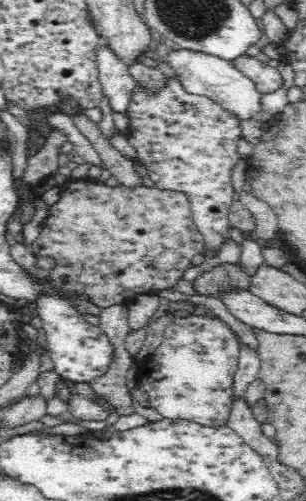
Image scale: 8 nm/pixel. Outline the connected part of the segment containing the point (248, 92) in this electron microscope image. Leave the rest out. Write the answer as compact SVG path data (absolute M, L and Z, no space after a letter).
M185 48L171 49L166 57L174 69L176 78L192 95L201 95L213 101L219 108L229 112L231 116L240 119L252 119L259 116L262 110L261 97L251 78L240 72L232 62L209 55L205 52L186 50Z

